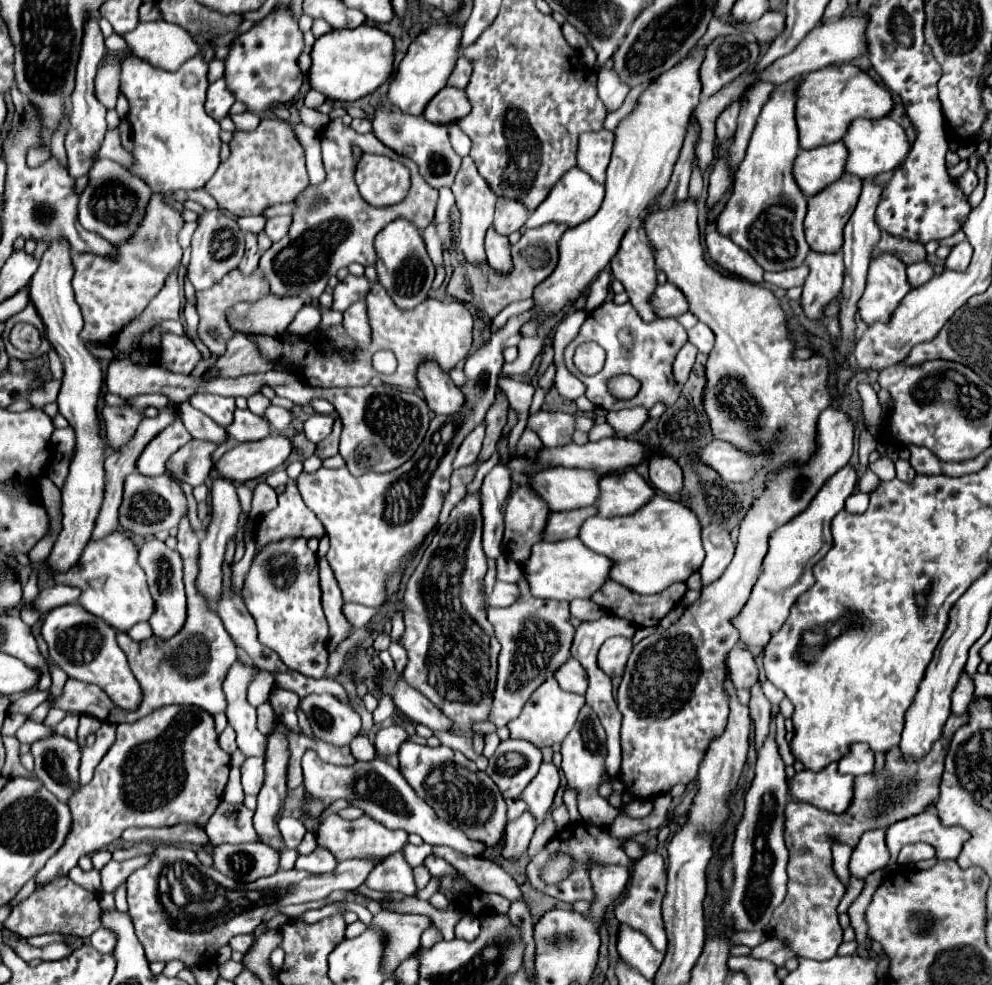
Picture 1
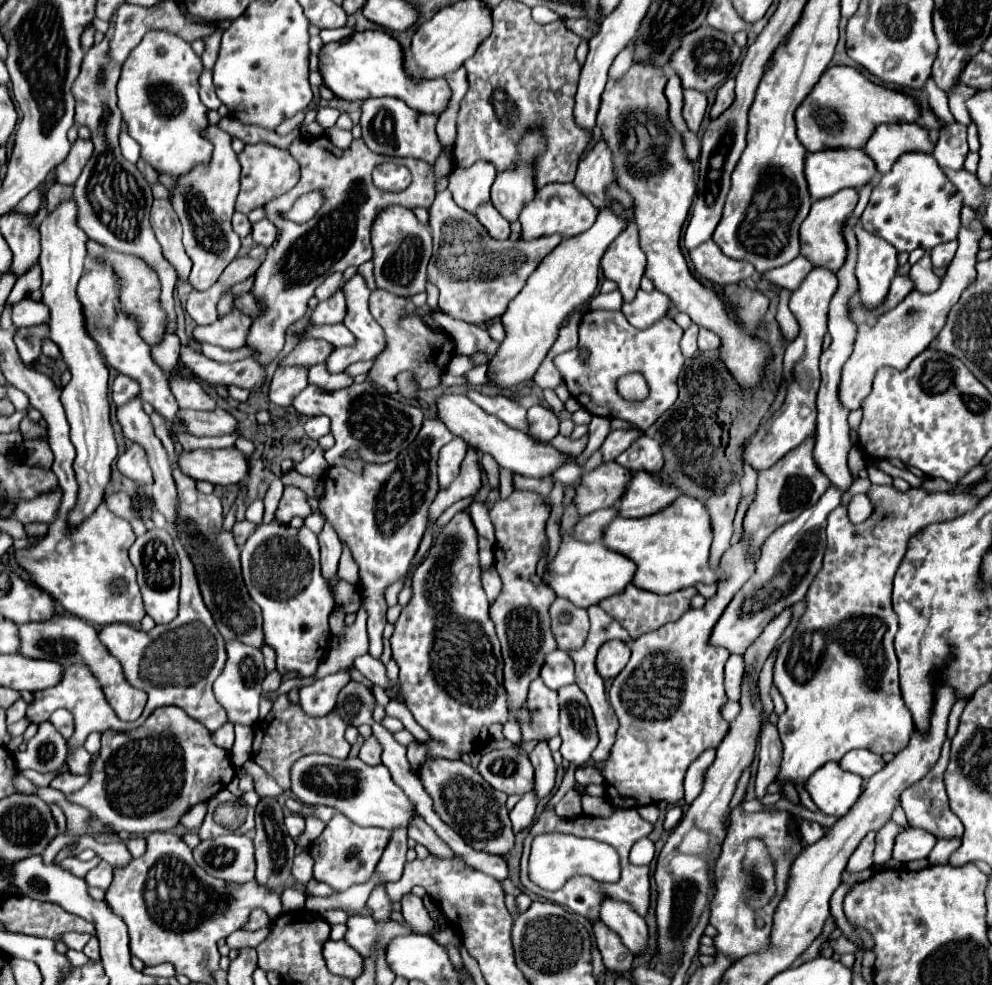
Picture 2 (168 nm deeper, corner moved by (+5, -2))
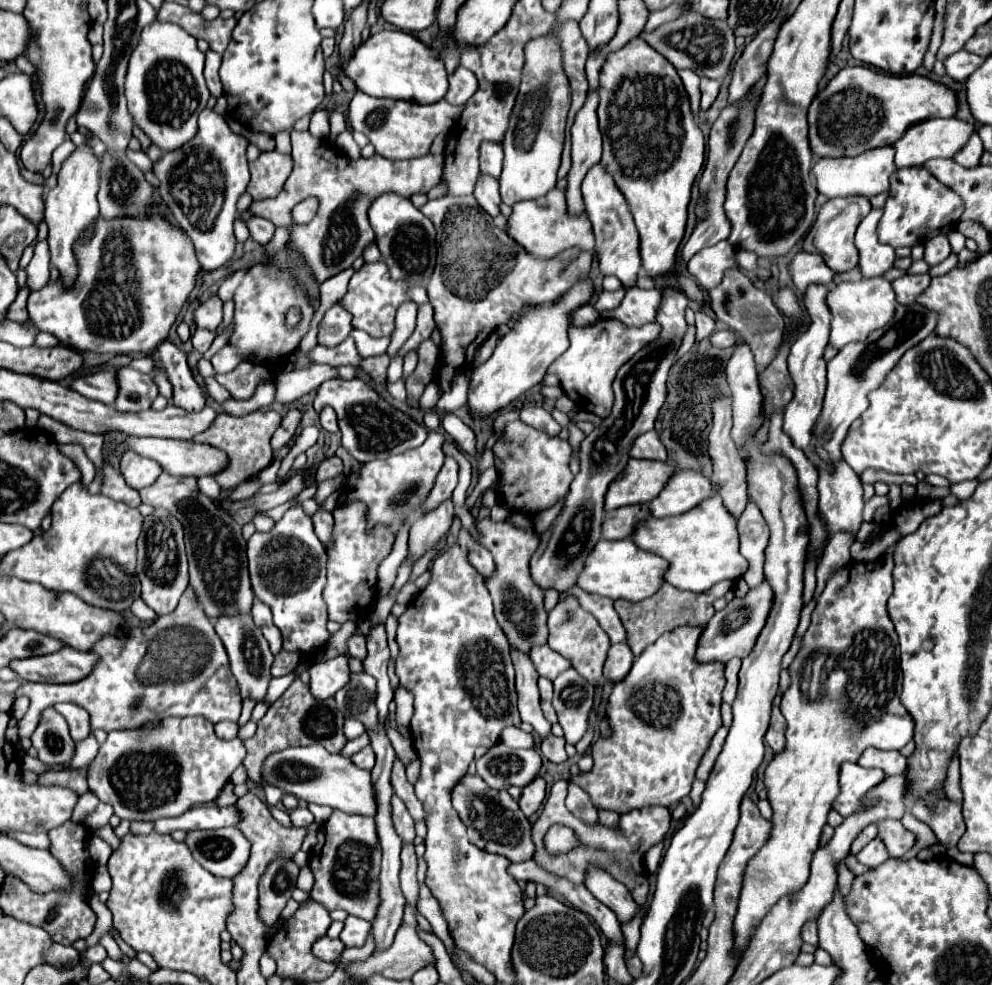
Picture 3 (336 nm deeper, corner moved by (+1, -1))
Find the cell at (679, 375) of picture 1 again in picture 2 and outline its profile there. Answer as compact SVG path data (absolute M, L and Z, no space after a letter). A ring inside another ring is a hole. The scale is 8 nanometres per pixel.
M692 324L686 332L684 332L684 336L682 336L682 354L686 356L686 358L690 358L696 350L698 350L698 346L696 346L696 338L698 338L698 330L700 330L700 326L696 326L696 324Z

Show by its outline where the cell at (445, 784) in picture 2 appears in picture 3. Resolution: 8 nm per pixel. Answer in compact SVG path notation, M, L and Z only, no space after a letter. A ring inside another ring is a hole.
M466 773L460 777L458 785L452 787L452 807L456 813L460 813L460 819L468 827L468 839L472 845L488 853L498 853L514 863L532 859L534 843L530 837L530 821L524 817L518 803L508 795L508 791L490 789L480 775Z

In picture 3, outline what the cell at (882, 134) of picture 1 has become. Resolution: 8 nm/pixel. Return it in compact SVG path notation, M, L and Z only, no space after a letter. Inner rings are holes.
M954 117L952 119L928 119L922 123L916 123L904 133L904 137L900 137L900 141L896 141L892 145L896 151L894 163L896 163L896 167L910 167L910 165L924 165L924 161L930 161L936 157L950 159L968 141L972 131L974 131L974 127L970 123L954 119Z

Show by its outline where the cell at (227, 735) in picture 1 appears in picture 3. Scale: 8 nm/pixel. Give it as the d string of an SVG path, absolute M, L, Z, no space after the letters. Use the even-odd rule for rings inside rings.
M224 721L224 723L216 723L214 725L214 731L216 731L216 737L220 739L234 739L234 727L238 727L234 721Z

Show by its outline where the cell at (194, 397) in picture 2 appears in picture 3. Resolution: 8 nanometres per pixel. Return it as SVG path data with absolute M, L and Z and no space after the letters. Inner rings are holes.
M162 341L158 347L158 357L162 367L166 369L166 375L174 387L172 403L176 407L182 407L186 411L200 411L206 405L206 397L200 389L200 385L194 379L194 373L188 365L186 353L178 349L172 341Z

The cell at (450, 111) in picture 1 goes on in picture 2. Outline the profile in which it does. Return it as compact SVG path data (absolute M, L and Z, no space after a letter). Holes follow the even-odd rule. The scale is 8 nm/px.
M366 30L366 32L356 32L348 42L332 42L326 44L320 52L320 74L324 78L324 84L340 98L344 100L364 100L364 98L374 98L374 96L392 96L404 100L408 106L414 110L424 110L424 114L442 114L444 106L448 106L448 82L446 78L434 78L434 80L414 80L406 74L404 70L404 52L400 42L390 36L390 32L382 30Z

